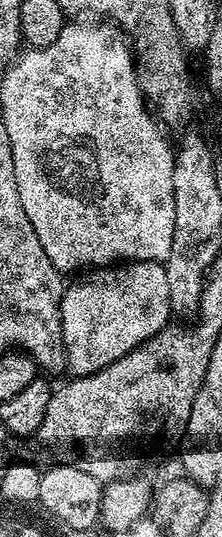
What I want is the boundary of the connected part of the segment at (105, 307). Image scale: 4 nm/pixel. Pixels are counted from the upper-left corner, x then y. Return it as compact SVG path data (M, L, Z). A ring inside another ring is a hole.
M132 260L119 262L114 266L99 266L88 271L84 280L76 284L68 283L59 303L59 317L63 331L63 345L67 351L66 371L72 377L87 376L101 370L125 354L132 352L150 336L157 335L168 327L172 319L168 279L165 278L164 265L157 260Z

